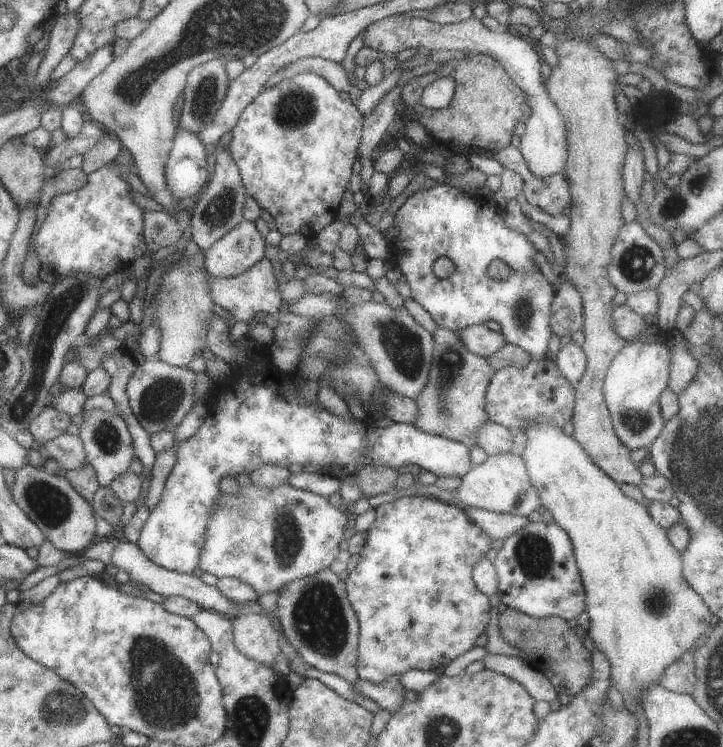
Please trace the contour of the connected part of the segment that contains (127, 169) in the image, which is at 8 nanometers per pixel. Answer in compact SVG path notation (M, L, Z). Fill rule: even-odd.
M122 148L115 160L113 160L108 165L102 166L102 168L96 170L95 172L87 175L86 184L84 184L82 188L79 188L74 192L58 193L52 197L50 205L48 206L48 210L46 210L46 217L44 218L44 222L42 222L42 226L40 230L38 230L38 234L36 234L36 237L34 240L32 240L32 248L34 248L34 252L36 252L36 256L38 256L38 260L40 260L42 265L54 266L57 278L67 277L68 275L76 276L78 273L82 273L83 275L88 275L93 279L98 277L104 280L106 276L123 270L126 268L126 266L130 266L134 260L140 256L143 256L143 252L146 250L143 237L143 216L146 211L138 207L134 203L134 200L132 200L132 188L130 183L127 181L127 176L130 173L132 173L134 177L137 177L137 168L133 158L131 157L131 154L128 152L128 150Z

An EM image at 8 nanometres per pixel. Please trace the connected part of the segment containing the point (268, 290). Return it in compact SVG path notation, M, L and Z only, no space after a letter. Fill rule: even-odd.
M266 258L259 260L252 268L246 272L232 278L208 276L209 291L222 314L229 314L237 322L250 323L254 314L264 313L276 319L279 308L284 301L279 293L279 284L274 276L272 264Z

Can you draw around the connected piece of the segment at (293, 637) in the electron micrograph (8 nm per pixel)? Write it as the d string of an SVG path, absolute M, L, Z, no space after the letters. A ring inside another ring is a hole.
M328 568L314 576L296 579L284 585L279 592L274 612L286 640L308 666L322 672L333 672L351 684L355 683L359 678L359 622L348 600L345 582L337 574Z

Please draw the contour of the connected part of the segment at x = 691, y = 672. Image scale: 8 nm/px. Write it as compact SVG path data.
M693 650L684 653L676 662L673 662L660 677L662 687L679 695L691 695L696 683Z

